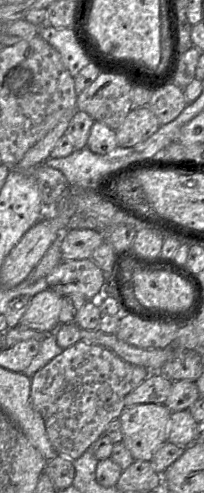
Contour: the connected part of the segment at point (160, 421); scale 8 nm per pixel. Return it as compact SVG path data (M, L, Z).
M164 404L126 406L119 420L122 443L135 460L151 461L156 450L168 442L171 411Z

